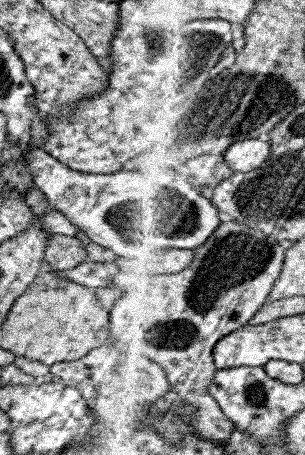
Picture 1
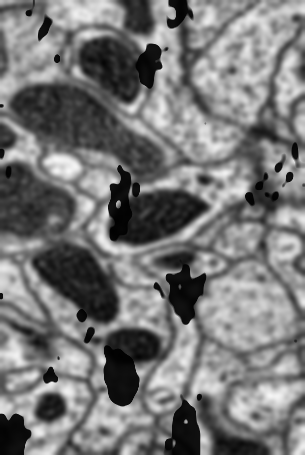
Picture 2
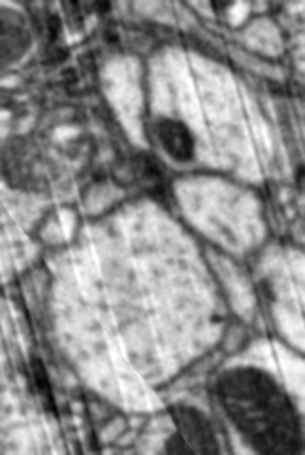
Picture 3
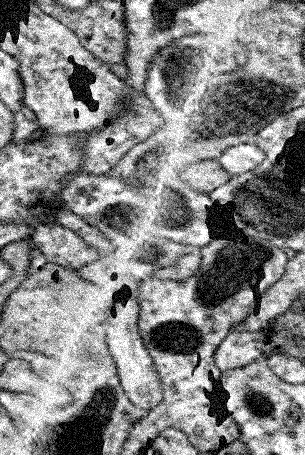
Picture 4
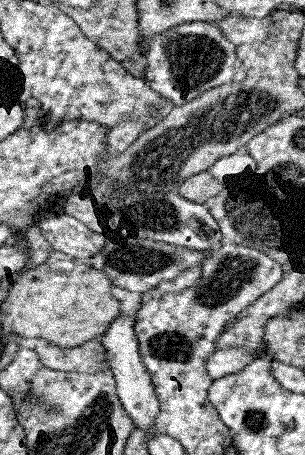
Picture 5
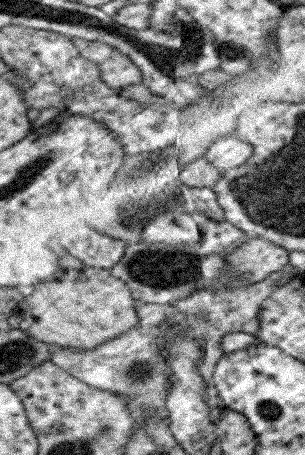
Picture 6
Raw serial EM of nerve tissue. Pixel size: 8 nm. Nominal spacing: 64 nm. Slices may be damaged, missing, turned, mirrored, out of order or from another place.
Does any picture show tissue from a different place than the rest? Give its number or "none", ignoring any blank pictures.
3

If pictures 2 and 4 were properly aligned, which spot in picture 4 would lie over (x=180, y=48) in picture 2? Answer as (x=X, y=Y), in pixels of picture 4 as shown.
(x=119, y=57)

